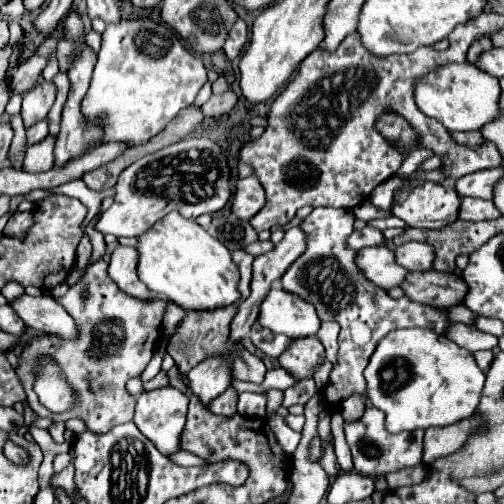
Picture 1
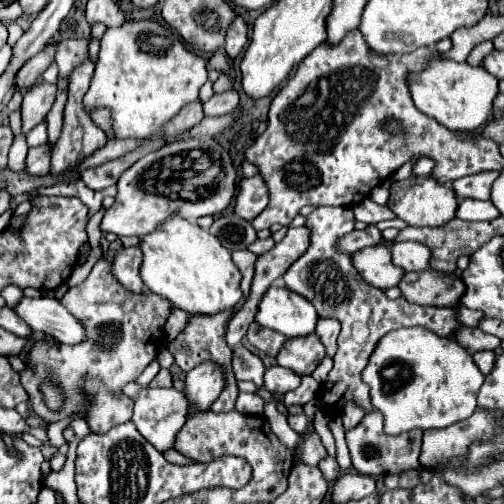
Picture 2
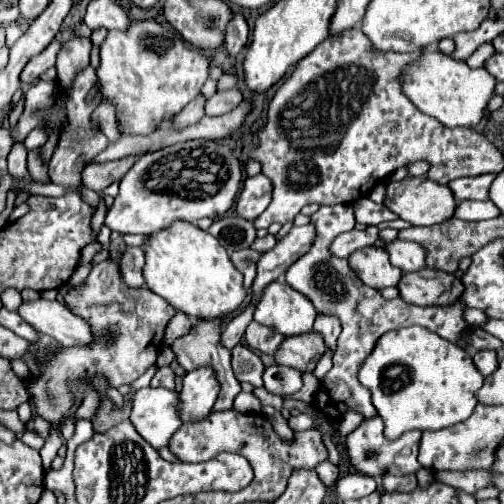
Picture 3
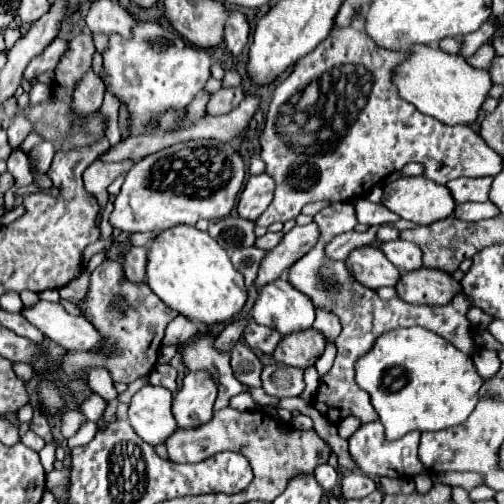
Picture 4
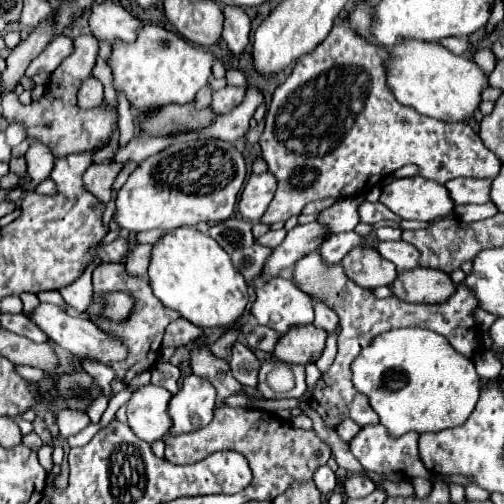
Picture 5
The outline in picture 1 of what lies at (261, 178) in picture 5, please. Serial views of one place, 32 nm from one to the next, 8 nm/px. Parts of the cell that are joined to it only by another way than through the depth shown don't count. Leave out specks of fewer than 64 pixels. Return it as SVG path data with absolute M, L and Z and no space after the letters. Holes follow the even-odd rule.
M248 176L236 182L234 200L232 200L232 214L240 220L250 220L266 202L264 188L260 186L256 176Z

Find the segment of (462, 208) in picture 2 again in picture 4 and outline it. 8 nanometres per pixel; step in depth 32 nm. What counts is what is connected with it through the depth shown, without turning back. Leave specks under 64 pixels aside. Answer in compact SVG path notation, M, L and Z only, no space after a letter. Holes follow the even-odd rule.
M490 200L488 202L464 202L464 204L458 204L454 210L454 216L464 222L478 222L484 218L494 218L498 214L500 210Z

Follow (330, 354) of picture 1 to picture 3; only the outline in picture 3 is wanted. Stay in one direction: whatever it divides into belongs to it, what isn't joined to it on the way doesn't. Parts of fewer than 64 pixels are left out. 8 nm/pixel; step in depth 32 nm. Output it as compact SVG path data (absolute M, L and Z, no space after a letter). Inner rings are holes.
M318 314L316 324L314 324L314 332L318 332L324 338L324 344L328 350L336 350L336 338L340 334L340 320L334 316Z

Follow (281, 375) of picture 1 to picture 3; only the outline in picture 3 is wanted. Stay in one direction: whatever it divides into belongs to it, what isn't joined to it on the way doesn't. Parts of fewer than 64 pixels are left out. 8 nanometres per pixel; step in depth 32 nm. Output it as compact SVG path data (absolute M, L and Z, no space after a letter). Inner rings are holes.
M270 366L264 372L264 386L268 392L278 396L288 396L302 386L302 374L286 366Z

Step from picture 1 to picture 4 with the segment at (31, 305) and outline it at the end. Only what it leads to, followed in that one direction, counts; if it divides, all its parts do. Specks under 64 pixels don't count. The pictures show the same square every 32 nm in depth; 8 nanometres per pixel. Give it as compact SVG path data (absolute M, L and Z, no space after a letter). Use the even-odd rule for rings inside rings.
M38 300L34 306L24 306L20 314L66 350L96 350L102 346L96 328L84 316L66 312L60 302Z

